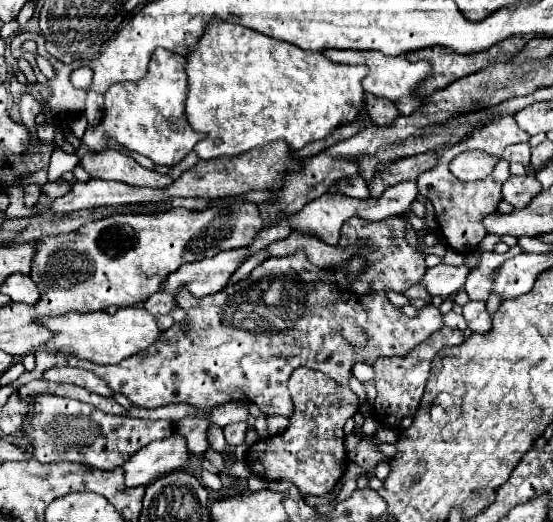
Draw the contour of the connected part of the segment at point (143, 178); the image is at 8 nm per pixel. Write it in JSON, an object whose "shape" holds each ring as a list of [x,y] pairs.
{"shape":[[[107,149],[101,153],[89,151],[79,161],[79,165],[89,173],[91,179],[113,179],[113,181],[121,181],[121,183],[137,185],[137,187],[171,185],[171,179],[167,175],[143,169],[129,155],[125,155],[121,151],[113,151],[113,149]]]}

